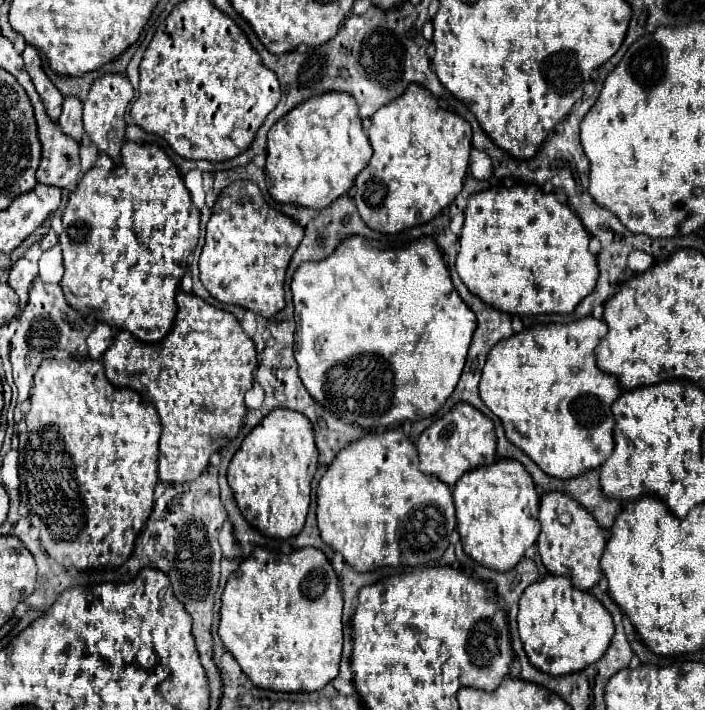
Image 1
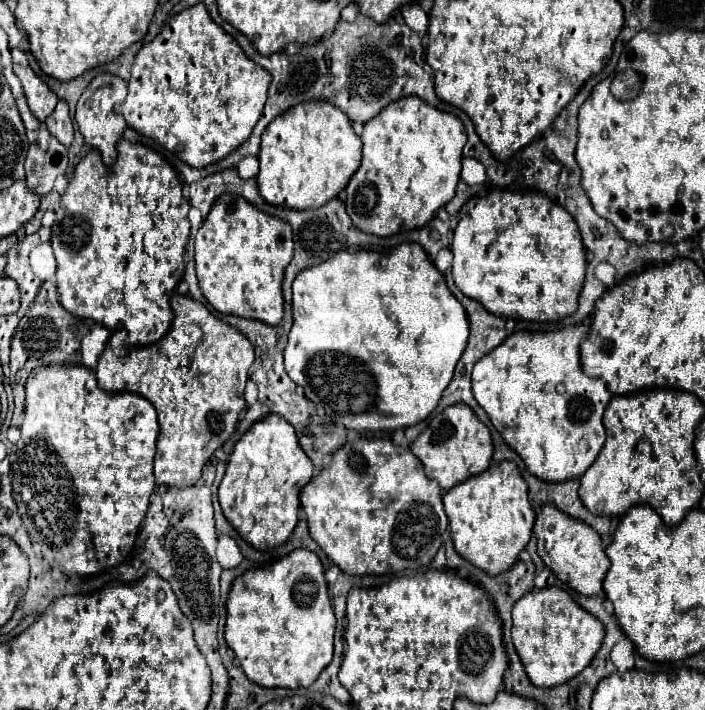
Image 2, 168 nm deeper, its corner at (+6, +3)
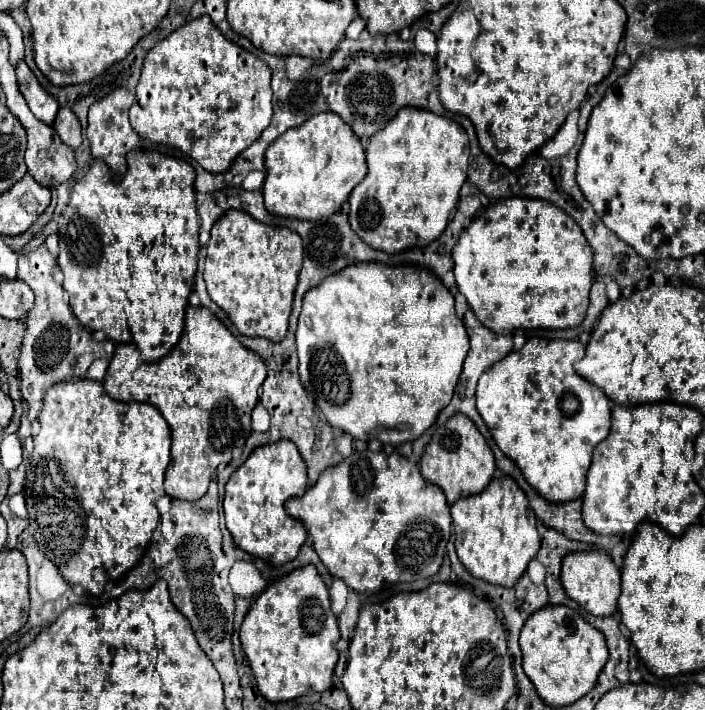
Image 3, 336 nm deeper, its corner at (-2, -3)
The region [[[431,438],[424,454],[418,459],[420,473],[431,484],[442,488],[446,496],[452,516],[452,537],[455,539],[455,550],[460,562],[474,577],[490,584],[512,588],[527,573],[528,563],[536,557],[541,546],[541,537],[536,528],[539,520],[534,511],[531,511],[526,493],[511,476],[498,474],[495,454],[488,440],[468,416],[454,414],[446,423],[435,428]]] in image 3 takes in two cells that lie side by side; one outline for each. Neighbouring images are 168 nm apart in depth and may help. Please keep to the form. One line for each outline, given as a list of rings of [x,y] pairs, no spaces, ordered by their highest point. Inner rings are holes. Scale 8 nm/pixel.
[[[454,414],[446,423],[435,428],[431,438],[418,459],[420,473],[431,484],[442,488],[449,506],[465,496],[479,494],[498,474],[495,454],[488,440],[468,416]]]
[[[496,474],[486,488],[470,496],[465,496],[450,506],[452,516],[452,537],[455,539],[456,554],[467,568],[468,572],[482,581],[504,588],[512,588],[519,578],[527,573],[528,563],[536,557],[540,550],[541,537],[538,532],[538,522],[534,511],[531,511],[529,500],[526,493],[519,488],[511,476]]]

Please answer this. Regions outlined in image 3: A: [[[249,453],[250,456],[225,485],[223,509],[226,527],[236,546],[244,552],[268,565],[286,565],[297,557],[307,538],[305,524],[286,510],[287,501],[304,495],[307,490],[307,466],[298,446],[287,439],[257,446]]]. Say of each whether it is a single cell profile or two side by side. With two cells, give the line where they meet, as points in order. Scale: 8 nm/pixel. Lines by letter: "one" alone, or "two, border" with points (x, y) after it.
A: one

